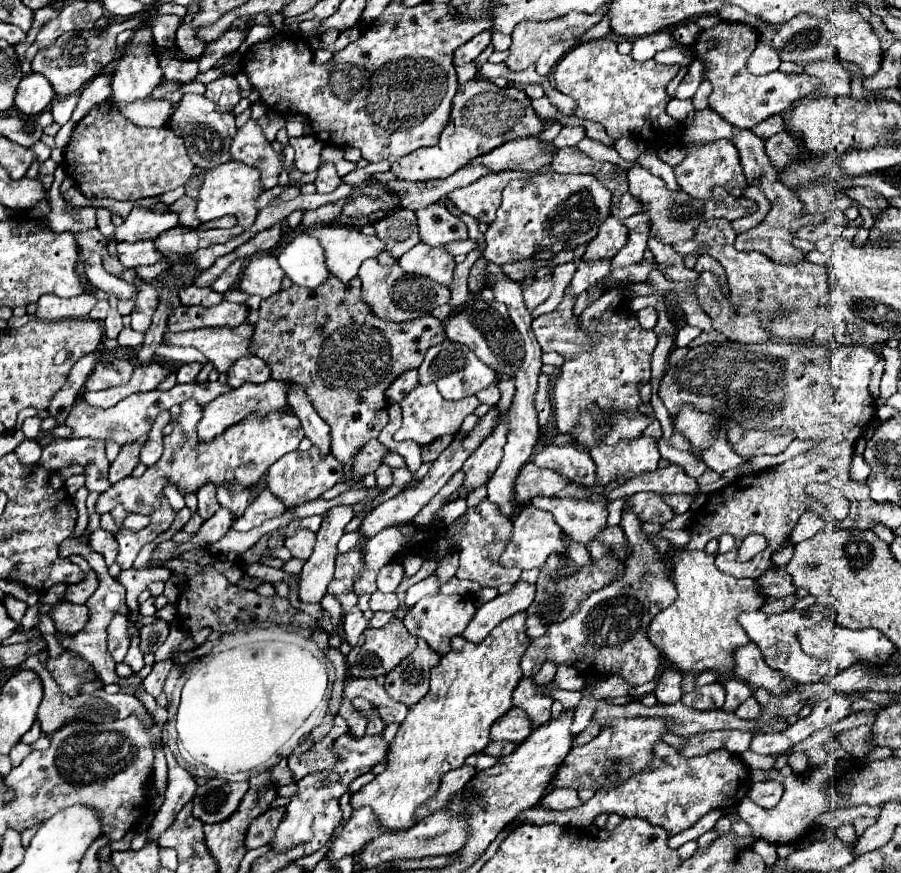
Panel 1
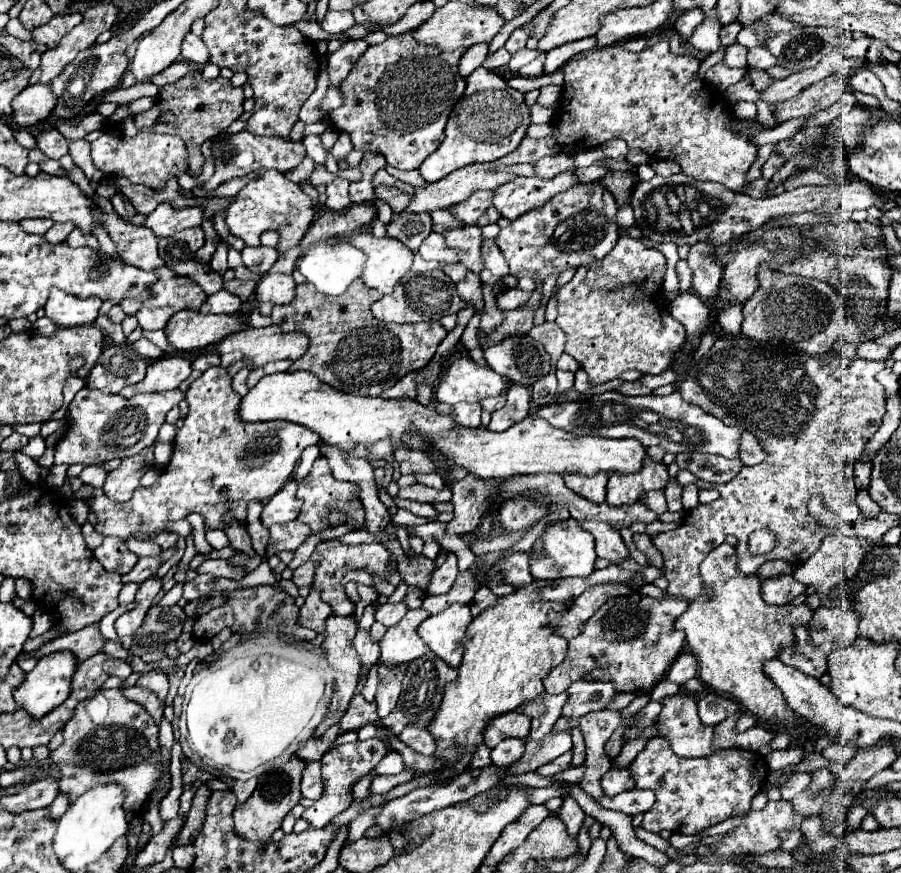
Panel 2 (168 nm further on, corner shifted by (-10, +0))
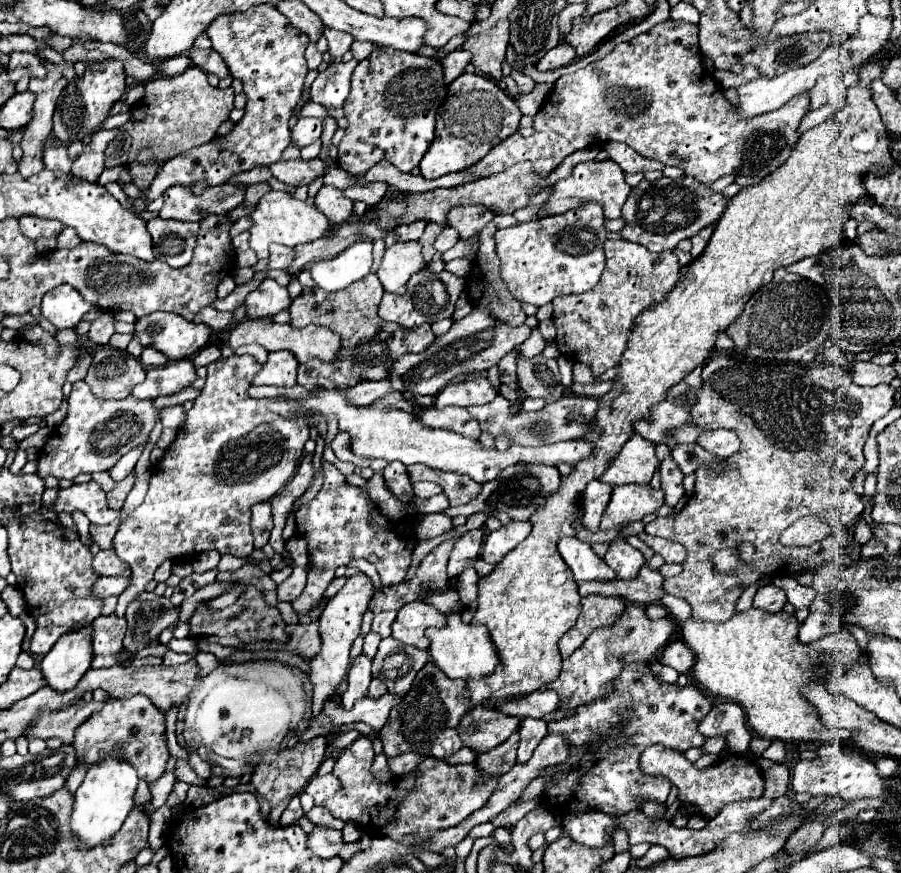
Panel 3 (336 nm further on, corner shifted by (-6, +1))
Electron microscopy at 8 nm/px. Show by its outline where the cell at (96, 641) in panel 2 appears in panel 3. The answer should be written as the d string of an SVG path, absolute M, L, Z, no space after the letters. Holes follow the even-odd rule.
M109 614L99 616L99 620L93 622L93 650L95 656L111 656L123 650L123 636L127 630L127 620Z

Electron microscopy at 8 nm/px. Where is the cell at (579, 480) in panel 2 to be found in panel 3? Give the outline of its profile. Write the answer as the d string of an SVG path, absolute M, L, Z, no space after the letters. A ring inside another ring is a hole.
M593 480L591 484L587 484L583 492L583 526L587 530L599 530L599 522L611 500L611 492L613 488L601 480Z

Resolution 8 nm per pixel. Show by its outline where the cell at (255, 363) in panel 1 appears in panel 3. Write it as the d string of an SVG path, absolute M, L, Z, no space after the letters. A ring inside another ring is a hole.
M271 352L263 370L255 376L253 384L273 384L273 386L295 386L297 384L297 358L287 352Z

